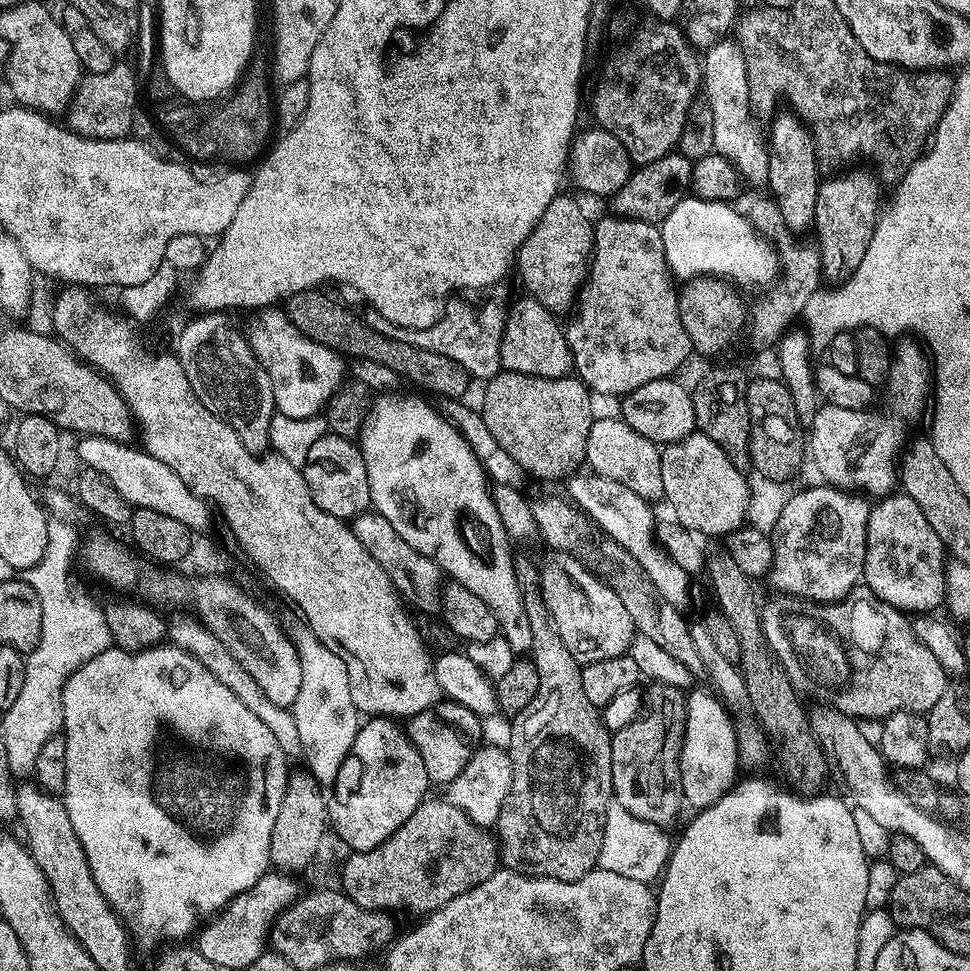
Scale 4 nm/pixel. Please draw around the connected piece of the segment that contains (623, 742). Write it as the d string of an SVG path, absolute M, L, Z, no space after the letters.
M652 684L649 692L642 696L642 711L630 726L612 733L612 794L623 811L629 812L636 820L645 820L650 824L667 826L676 820L684 804L684 791L680 785L680 747L684 741L684 723L687 722L686 696L681 689L665 684Z

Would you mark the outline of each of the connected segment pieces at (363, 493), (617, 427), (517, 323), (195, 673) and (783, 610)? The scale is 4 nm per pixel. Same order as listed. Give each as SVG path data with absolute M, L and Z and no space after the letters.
M329 434L318 438L306 457L302 471L310 498L314 498L316 505L326 514L348 522L359 512L369 511L372 499L364 459L359 447L349 437Z
M615 415L593 419L590 434L586 438L586 454L584 459L587 467L595 475L611 478L614 482L622 482L629 490L634 490L638 498L649 502L664 500L662 490L662 462L660 448L650 438L642 438L638 430L634 430L622 418Z
M523 298L511 305L508 321L500 343L500 366L503 371L530 374L542 378L562 378L573 371L572 351L565 329L560 328L557 317L542 302Z
M115 646L107 648L70 674L62 694L62 710L62 735L66 742L66 782L62 799L66 814L70 814L70 826L74 826L74 834L78 834L78 842L82 844L98 890L135 939L137 936L140 940L153 940L156 944L163 940L183 941L180 940L183 936L190 935L192 931L193 935L197 931L201 921L215 916L234 897L250 890L250 886L254 886L254 882L269 871L270 834L274 830L274 814L278 814L278 802L287 780L286 757L274 734L266 730L266 722L250 714L250 710L242 706L236 695L222 686L222 682L218 682L218 678L214 678L214 674L210 674L202 662L175 646L153 646L133 653Z
M857 586L852 589L849 596L842 600L837 600L835 604L814 604L811 600L802 600L799 596L786 596L783 594L775 597L768 605L763 605L760 625L764 628L764 638L771 655L780 659L783 675L787 676L792 687L801 693L809 692L812 696L817 696L817 701L823 702L827 707L836 708L839 712L844 712L847 716L859 718L861 721L883 718L892 712L919 712L923 713L928 710L933 701L940 698L942 692L950 683L949 673L945 672L944 667L934 658L934 654L926 645L921 644L920 639L916 636L916 631L912 628L912 620L905 613L899 612L894 606L882 602L866 586Z

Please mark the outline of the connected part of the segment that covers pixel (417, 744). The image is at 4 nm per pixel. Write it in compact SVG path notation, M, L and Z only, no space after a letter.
M437 702L431 708L407 717L406 735L409 743L412 744L414 750L422 758L429 785L441 784L441 786L447 786L452 783L454 778L460 776L466 762L472 757L472 753L477 747L478 741L476 739L480 736L480 724L482 724L481 717L474 715L470 710L466 710L466 706L451 702Z

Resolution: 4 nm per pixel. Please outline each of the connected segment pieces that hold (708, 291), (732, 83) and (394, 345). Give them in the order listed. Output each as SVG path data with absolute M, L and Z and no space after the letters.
M694 276L685 284L688 285L681 287L678 292L682 326L686 334L690 334L693 353L701 352L704 356L710 356L735 336L744 322L744 316L746 320L746 304L744 308L743 298L735 292L737 289L719 276Z
M725 38L716 45L715 52L712 52L708 59L708 74L703 79L702 96L708 105L712 115L712 147L715 155L724 156L731 162L741 181L752 184L767 185L767 168L768 168L768 147L765 137L760 137L760 132L752 122L750 105L748 103L748 75L744 56L736 47L731 39Z
M307 288L288 297L286 311L290 322L302 330L314 342L333 348L343 357L370 358L373 362L382 363L394 370L401 381L409 380L413 389L421 393L433 392L436 396L445 396L445 401L459 401L468 392L470 377L468 371L458 362L446 358L442 354L434 354L425 348L410 346L410 342L398 342L398 338L390 338L386 334L378 334L368 325L363 315L355 316L344 304L339 304L332 296L327 296L324 290Z

